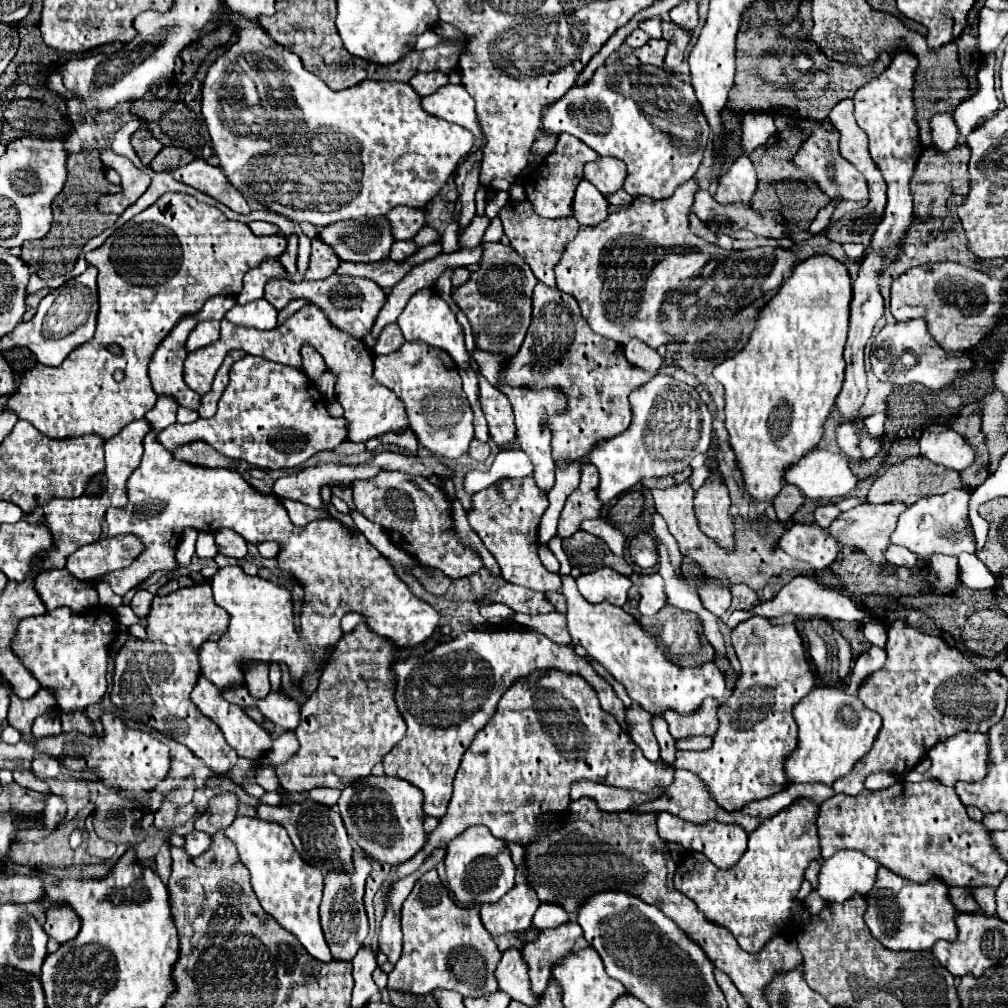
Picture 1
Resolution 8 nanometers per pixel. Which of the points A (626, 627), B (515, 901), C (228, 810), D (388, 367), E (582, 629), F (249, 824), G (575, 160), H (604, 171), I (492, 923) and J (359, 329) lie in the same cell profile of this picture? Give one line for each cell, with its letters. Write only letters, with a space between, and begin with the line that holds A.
A E
B I
C
D
F
G
H
J

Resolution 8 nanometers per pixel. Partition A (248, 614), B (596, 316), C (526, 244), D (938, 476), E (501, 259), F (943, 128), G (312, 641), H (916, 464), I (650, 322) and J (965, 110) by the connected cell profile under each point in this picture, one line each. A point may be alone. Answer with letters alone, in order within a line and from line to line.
A G
B I
C
D H
E
F
J

